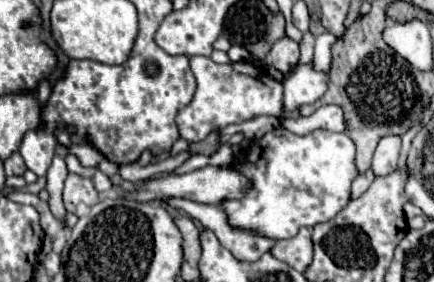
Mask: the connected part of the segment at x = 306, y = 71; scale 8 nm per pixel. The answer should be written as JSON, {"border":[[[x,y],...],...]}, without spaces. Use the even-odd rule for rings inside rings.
{"border":[[[298,63],[284,79],[284,113],[296,111],[300,105],[318,101],[328,83],[326,71],[316,71],[312,63]]]}

